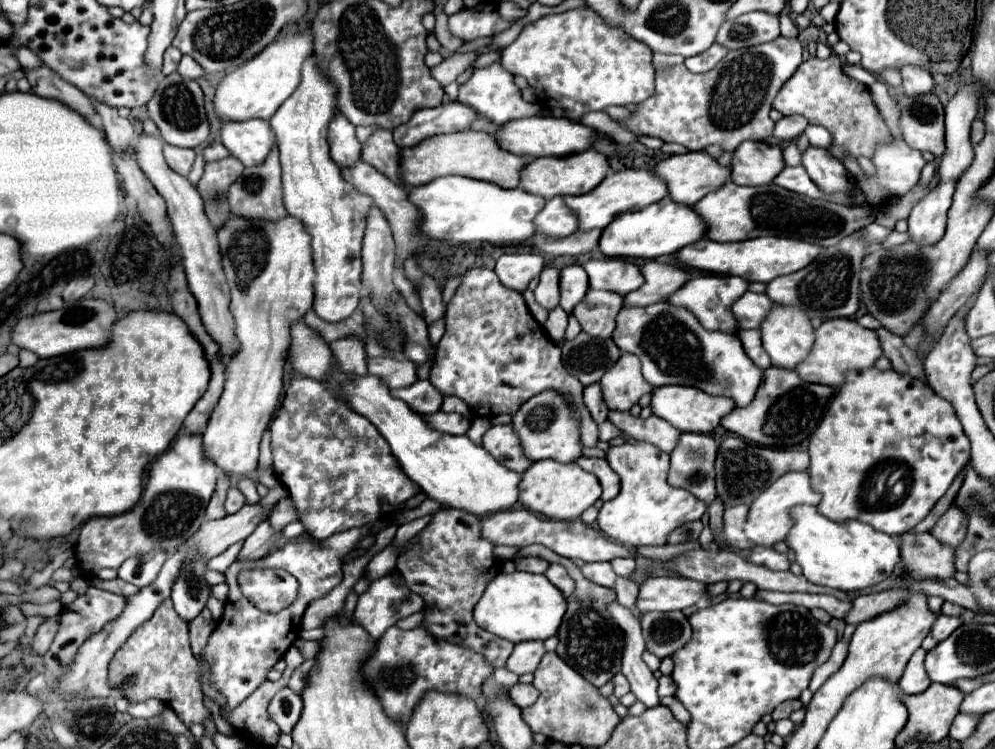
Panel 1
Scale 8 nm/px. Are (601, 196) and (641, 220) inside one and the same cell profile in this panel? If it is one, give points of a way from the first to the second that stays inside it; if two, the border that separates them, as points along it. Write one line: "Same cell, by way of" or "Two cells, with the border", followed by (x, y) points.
Two cells, with the border (603, 230), (620, 215), (641, 211), (669, 196)

